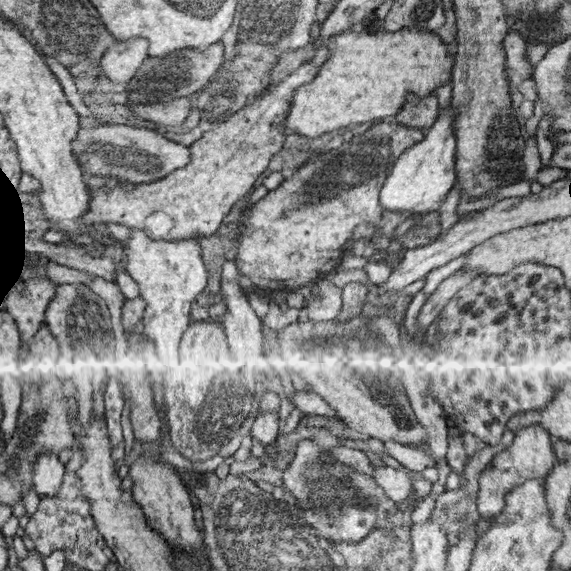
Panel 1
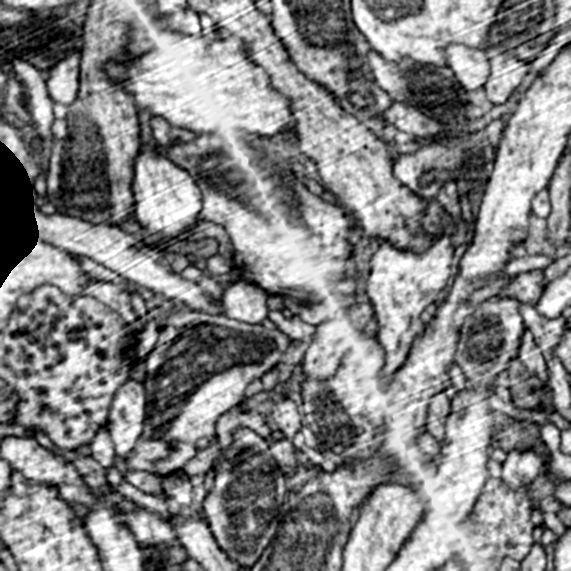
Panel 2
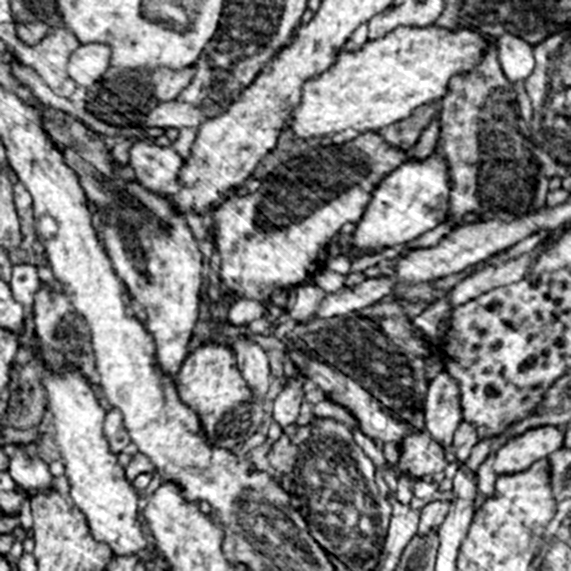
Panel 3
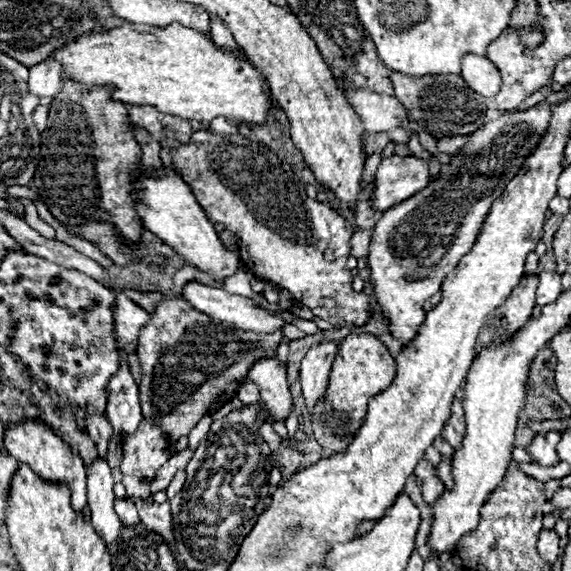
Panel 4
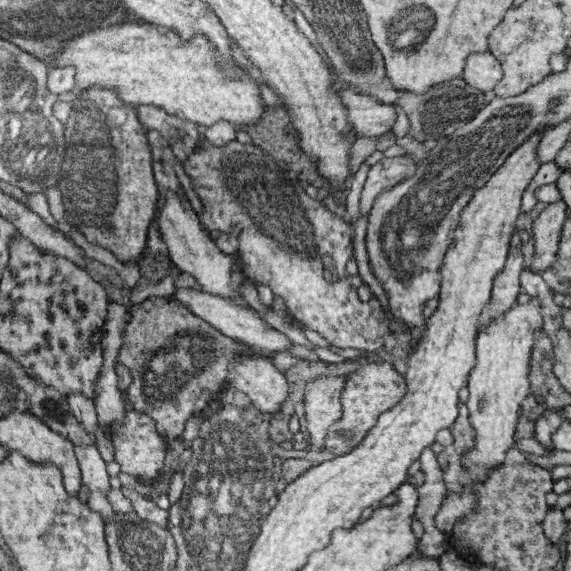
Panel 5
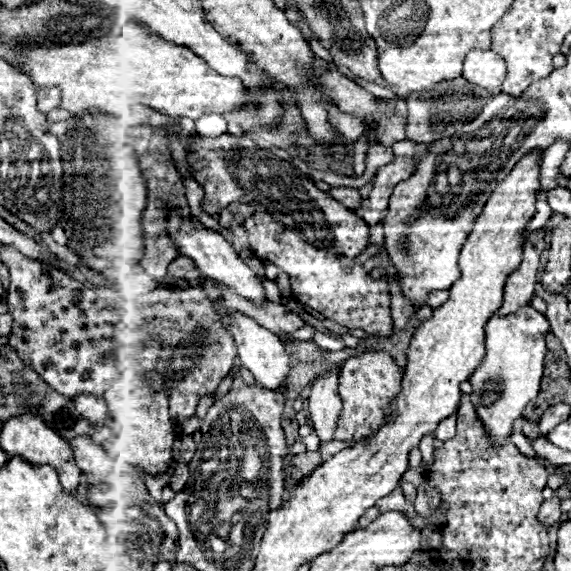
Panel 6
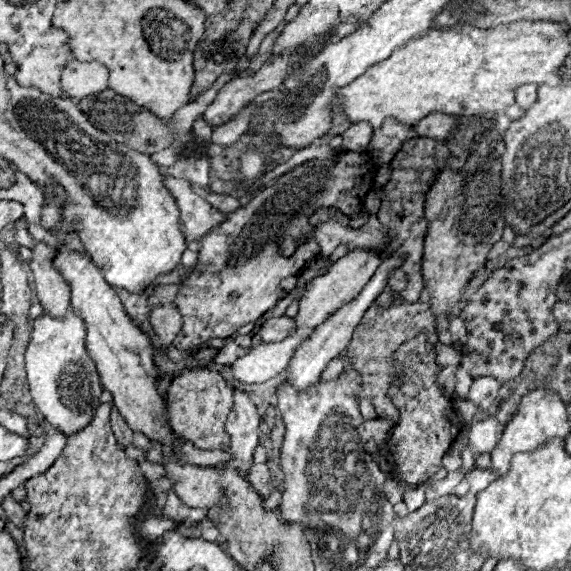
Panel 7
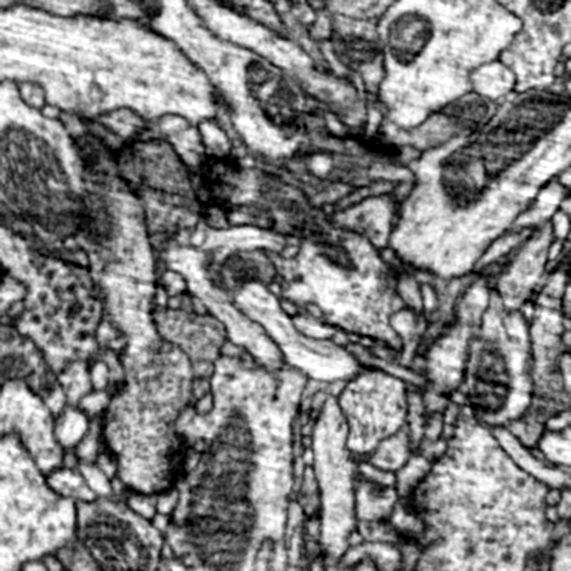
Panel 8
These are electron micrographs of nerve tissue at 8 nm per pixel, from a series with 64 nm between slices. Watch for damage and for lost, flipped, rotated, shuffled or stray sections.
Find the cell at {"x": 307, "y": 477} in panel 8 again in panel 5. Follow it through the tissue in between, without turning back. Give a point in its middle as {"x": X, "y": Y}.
{"x": 294, "y": 468}

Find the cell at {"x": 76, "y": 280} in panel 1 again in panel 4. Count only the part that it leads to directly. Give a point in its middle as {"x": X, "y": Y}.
{"x": 550, "y": 281}

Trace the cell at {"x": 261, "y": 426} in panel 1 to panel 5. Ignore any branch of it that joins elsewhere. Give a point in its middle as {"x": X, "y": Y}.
{"x": 256, "y": 377}

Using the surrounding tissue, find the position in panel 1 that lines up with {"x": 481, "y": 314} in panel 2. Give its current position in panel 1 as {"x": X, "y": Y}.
{"x": 88, "y": 301}

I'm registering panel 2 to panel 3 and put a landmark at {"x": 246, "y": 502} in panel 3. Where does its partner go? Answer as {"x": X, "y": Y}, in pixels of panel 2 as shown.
{"x": 323, "y": 513}

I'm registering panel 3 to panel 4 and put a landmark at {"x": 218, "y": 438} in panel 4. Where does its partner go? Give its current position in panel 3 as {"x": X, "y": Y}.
{"x": 344, "y": 441}

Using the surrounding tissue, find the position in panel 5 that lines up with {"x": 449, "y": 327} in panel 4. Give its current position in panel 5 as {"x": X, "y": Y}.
{"x": 447, "y": 330}

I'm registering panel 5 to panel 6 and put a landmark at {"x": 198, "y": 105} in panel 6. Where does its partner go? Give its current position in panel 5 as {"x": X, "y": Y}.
{"x": 208, "y": 112}

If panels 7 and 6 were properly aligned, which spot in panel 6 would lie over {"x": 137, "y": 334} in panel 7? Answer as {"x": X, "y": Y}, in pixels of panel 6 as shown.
{"x": 433, "y": 325}

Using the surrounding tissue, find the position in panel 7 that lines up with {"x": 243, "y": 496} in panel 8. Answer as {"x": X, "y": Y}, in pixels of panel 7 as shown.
{"x": 323, "y": 491}

